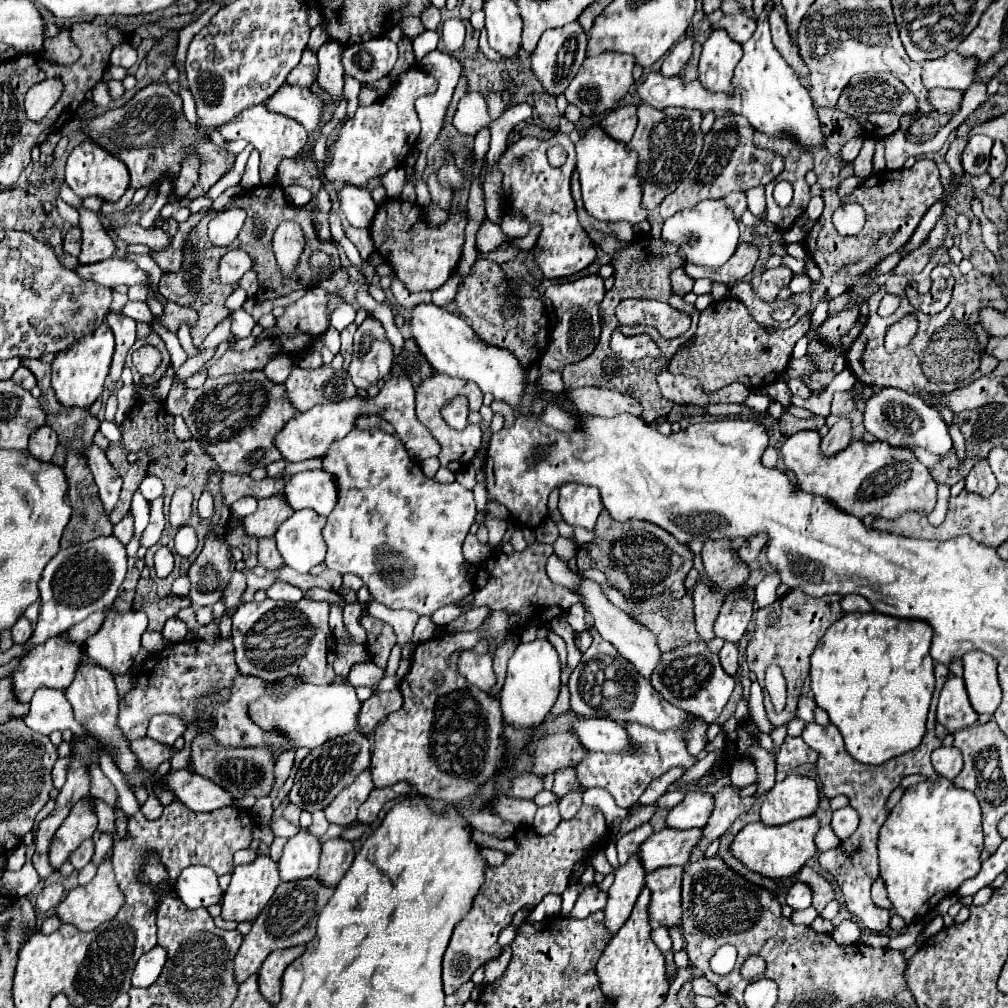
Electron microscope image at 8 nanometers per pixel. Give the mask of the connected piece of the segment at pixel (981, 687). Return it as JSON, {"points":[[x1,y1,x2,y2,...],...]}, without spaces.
{"points":[[985,652,963,654,965,686,969,700,979,714,993,714,1001,704,1001,686,997,678,997,660]]}

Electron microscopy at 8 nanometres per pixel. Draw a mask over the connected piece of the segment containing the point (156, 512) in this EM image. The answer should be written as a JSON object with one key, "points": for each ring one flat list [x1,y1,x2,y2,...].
{"points":[[157,498,157,500,151,504,151,520,149,520,147,530,143,532,143,536,141,536,141,540,139,540,141,546,143,546,143,548,151,548,153,544,157,544,159,538,161,538,163,526,165,526,165,518,163,518,163,498]]}

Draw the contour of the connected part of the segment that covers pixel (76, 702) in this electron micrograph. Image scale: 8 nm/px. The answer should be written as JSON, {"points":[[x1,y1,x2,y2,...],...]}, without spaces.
{"points":[[81,658,81,666,77,668,77,674,75,674,71,686,65,690,65,696,73,706,75,720,81,722,83,726,87,726,97,736,97,740,101,740,101,744,109,746,109,754,115,758,121,772,127,774,133,780,133,784,145,786,151,776,139,770,137,758,133,756,133,752,129,752,129,740,125,740,117,732,115,718,117,718,117,708,119,708,119,696,117,696,117,688,113,682,113,674,99,668,97,664,87,664,87,658]]}

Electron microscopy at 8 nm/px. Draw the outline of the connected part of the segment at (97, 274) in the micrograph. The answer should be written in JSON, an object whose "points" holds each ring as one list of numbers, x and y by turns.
{"points":[[109,258,105,262,89,264,89,266,77,266,77,272,85,280,93,280,103,286,117,286,117,284,147,284,147,274,131,260,125,258]]}

